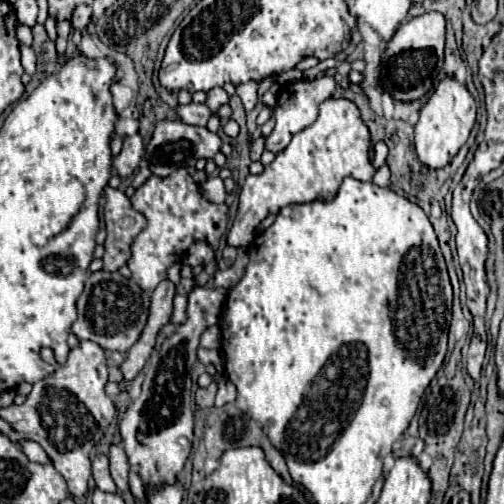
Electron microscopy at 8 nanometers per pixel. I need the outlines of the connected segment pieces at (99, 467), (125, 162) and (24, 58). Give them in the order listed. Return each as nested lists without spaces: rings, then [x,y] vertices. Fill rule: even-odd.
[[[99,454],[93,458],[93,480],[99,490],[115,492],[115,484],[109,476],[109,456],[107,454]]]
[[[139,134],[135,136],[127,136],[123,140],[123,148],[121,148],[121,154],[117,158],[113,158],[113,168],[117,170],[117,174],[121,178],[129,178],[131,174],[135,174],[139,162],[141,162],[141,156],[145,152],[145,144],[143,144],[143,138]]]
[[[21,42],[19,48],[21,48],[21,62],[23,62],[25,72],[33,74],[35,72],[35,52],[33,52],[33,48],[27,46],[27,44],[23,44],[23,42]]]

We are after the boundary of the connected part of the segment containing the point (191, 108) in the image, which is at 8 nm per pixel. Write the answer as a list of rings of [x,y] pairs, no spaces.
[[[187,104],[187,106],[177,106],[177,114],[183,122],[193,124],[193,126],[205,126],[207,120],[211,118],[211,110],[205,104]]]

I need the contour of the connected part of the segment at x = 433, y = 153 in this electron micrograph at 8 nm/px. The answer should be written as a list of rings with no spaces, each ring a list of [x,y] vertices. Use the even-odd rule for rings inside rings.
[[[445,76],[421,108],[419,122],[415,124],[415,152],[419,160],[429,168],[443,168],[445,164],[449,164],[457,150],[467,142],[469,132],[475,124],[475,114],[477,102],[467,86],[457,82],[455,76]]]

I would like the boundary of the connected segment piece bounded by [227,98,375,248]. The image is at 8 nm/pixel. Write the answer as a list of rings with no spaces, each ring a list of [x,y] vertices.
[[[329,98],[325,100],[321,106],[319,106],[319,118],[307,126],[305,130],[301,130],[299,134],[293,136],[291,144],[279,152],[275,156],[275,160],[265,166],[265,172],[259,174],[259,176],[247,176],[243,188],[241,188],[241,196],[239,196],[239,210],[237,210],[237,216],[233,220],[233,226],[229,230],[229,236],[227,236],[227,242],[231,246],[249,246],[253,242],[253,232],[255,228],[271,214],[271,212],[277,212],[279,208],[283,206],[289,206],[289,204],[301,204],[301,202],[313,202],[317,198],[321,200],[331,200],[333,194],[337,192],[341,180],[345,176],[351,176],[351,178],[357,178],[357,180],[371,180],[373,174],[375,174],[375,168],[371,166],[369,162],[369,130],[365,128],[365,124],[361,122],[361,116],[359,116],[359,110],[353,102],[349,100],[337,100],[337,98]]]

